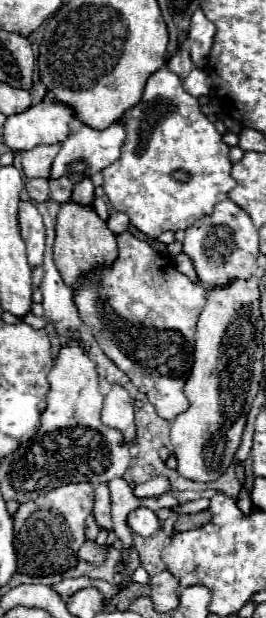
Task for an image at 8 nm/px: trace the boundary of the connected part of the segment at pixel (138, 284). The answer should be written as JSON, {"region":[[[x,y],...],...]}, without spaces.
{"region":[[[130,232],[116,240],[118,258],[110,266],[96,266],[82,274],[72,300],[102,352],[148,396],[160,418],[174,422],[188,410],[184,384],[192,372],[196,322],[206,304],[206,290],[178,272],[174,262],[158,254],[146,240]]]}

